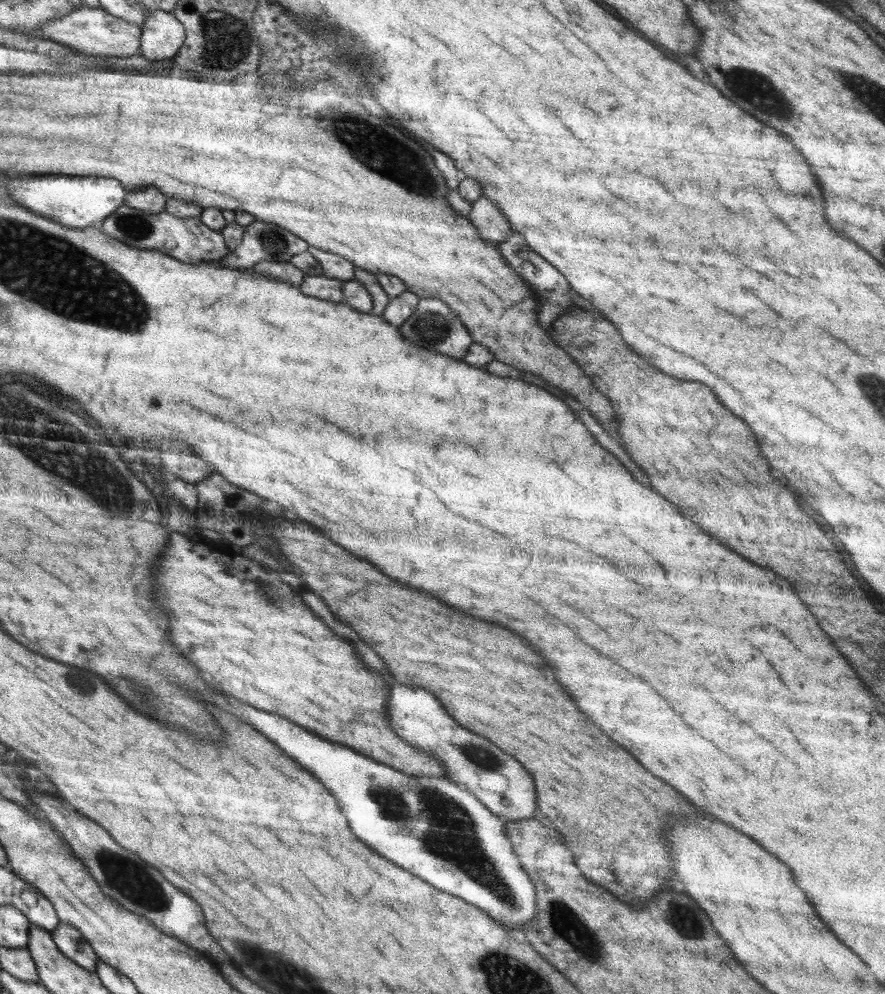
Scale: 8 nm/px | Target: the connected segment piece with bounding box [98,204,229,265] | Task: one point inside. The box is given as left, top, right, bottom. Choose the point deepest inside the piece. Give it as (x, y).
(188, 239)

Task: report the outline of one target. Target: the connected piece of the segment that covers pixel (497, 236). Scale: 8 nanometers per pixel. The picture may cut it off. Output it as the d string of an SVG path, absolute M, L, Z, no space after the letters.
M485 196L472 203L470 214L466 217L476 226L480 238L490 242L497 250L501 242L512 236L510 222L504 218L502 210L498 210Z

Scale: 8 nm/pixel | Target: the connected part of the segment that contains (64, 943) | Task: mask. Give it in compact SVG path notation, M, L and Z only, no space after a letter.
M60 922L51 931L51 934L54 936L56 946L68 958L79 963L86 970L95 972L96 964L98 964L100 958L74 926L70 926L68 922Z

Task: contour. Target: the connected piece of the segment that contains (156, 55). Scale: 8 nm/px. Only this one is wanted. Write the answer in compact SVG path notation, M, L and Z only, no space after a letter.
M151 9L140 27L140 54L150 61L174 58L184 44L184 25L173 12Z

